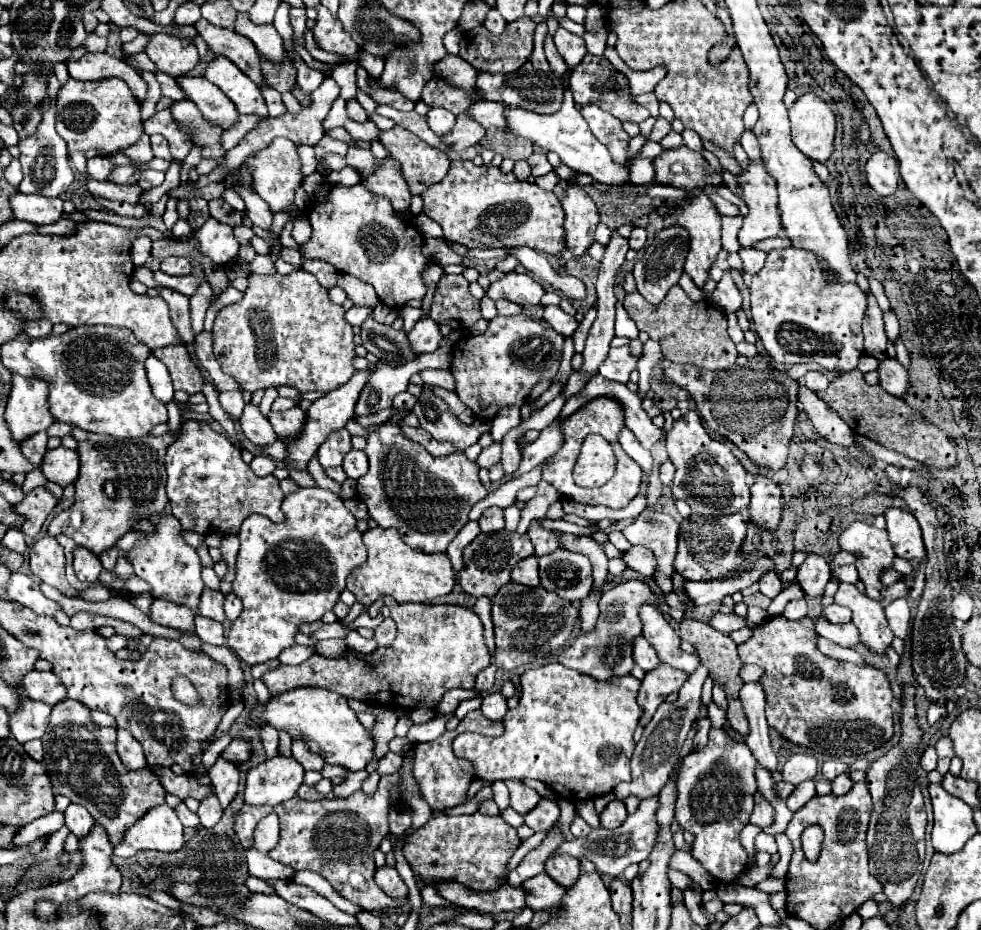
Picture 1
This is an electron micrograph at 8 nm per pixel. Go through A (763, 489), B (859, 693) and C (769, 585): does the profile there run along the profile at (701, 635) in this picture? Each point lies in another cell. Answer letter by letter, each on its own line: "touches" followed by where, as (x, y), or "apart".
A: apart
B: touches (738, 655)
C: apart

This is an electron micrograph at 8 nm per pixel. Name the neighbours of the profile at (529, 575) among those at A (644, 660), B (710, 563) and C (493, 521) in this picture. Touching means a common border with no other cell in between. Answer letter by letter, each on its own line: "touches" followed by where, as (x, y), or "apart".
A: apart
B: apart
C: apart

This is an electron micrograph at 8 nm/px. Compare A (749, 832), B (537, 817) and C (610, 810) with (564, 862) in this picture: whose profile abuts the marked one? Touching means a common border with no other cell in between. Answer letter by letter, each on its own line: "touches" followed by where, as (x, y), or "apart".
A: apart
B: apart
C: apart

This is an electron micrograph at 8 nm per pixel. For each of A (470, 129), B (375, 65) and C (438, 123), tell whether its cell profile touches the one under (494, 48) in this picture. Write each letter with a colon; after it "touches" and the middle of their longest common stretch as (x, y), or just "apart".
A: apart
B: apart
C: apart

